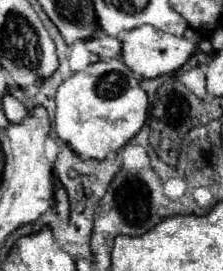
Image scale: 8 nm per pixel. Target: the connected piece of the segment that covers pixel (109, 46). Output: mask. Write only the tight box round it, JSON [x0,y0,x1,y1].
[85,34,121,60]

